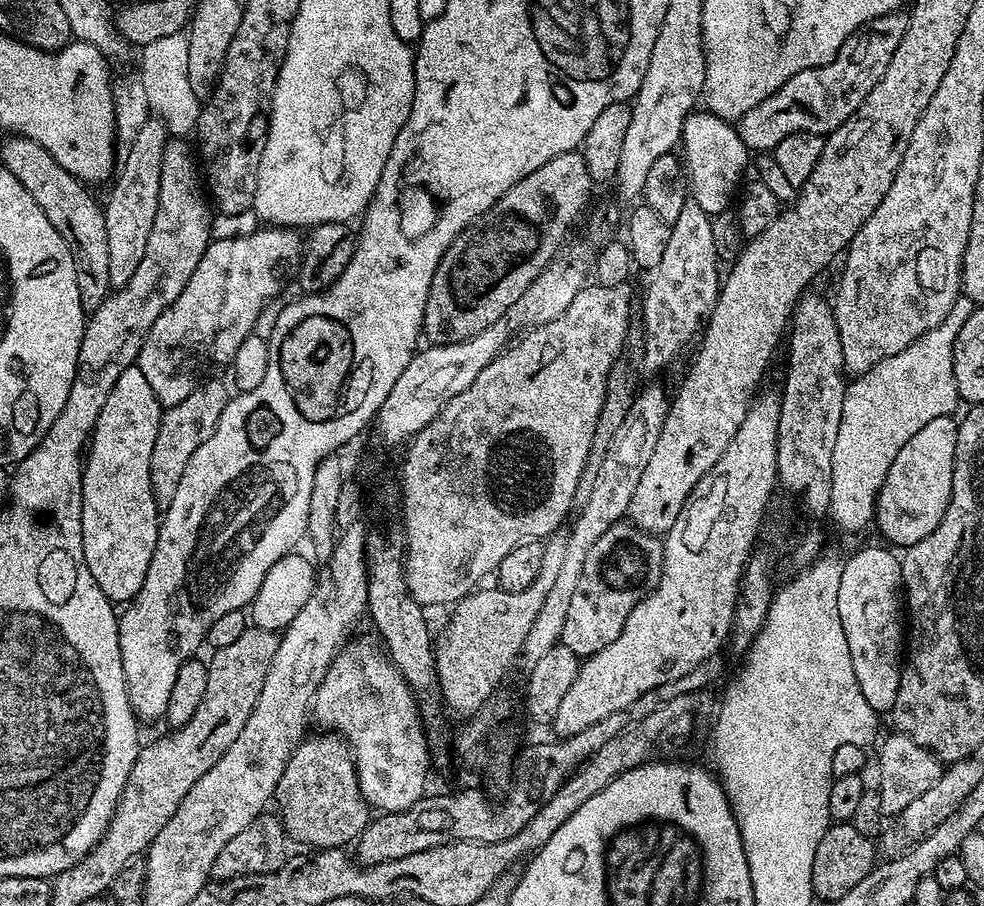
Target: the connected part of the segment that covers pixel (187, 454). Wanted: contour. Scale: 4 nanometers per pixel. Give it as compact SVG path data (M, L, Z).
M208 380L197 383L196 389L178 406L164 408L158 426L158 438L154 438L154 454L150 454L150 482L154 490L156 505L161 510L174 502L174 494L178 490L178 482L182 478L182 470L186 470L186 462L194 458L194 450L214 434L214 426L218 426L218 418L222 418L222 410L226 410L230 399L230 388L220 380Z

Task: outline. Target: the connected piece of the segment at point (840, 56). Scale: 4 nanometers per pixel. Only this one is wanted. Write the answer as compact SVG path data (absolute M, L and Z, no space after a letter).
M904 10L887 12L885 16L874 18L870 23L863 24L850 38L846 38L846 42L829 64L820 64L817 68L807 68L794 74L777 92L758 102L758 106L746 110L746 114L735 121L734 127L749 153L771 153L778 142L782 142L782 138L790 138L790 134L795 132L810 132L815 136L827 137L828 133L842 126L842 122L846 122L846 118L850 118L850 114L854 114L854 110L862 106L866 94L870 94L870 90L878 86L882 74L886 74L886 66L890 66L890 58L894 50L898 50L898 42L902 42L902 34L906 34L907 25L908 12Z

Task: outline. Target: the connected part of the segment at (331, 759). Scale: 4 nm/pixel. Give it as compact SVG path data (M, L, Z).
M309 735L301 740L292 751L292 756L286 762L286 770L282 770L282 778L278 778L274 804L280 807L278 815L289 841L296 843L297 840L298 843L305 844L308 847L305 849L308 850L343 849L359 840L360 835L364 833L364 827L370 823L370 805L365 802L362 790L358 786L352 749L339 735L316 735L320 736Z

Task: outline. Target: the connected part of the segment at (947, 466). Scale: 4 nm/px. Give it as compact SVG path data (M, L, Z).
M952 416L934 418L934 422L928 422L918 430L918 434L898 450L898 458L890 462L890 470L886 470L886 478L876 495L874 513L875 527L880 527L889 545L907 550L922 542L926 534L938 530L938 522L942 522L942 514L946 514L946 506L950 506L957 442L957 421Z

